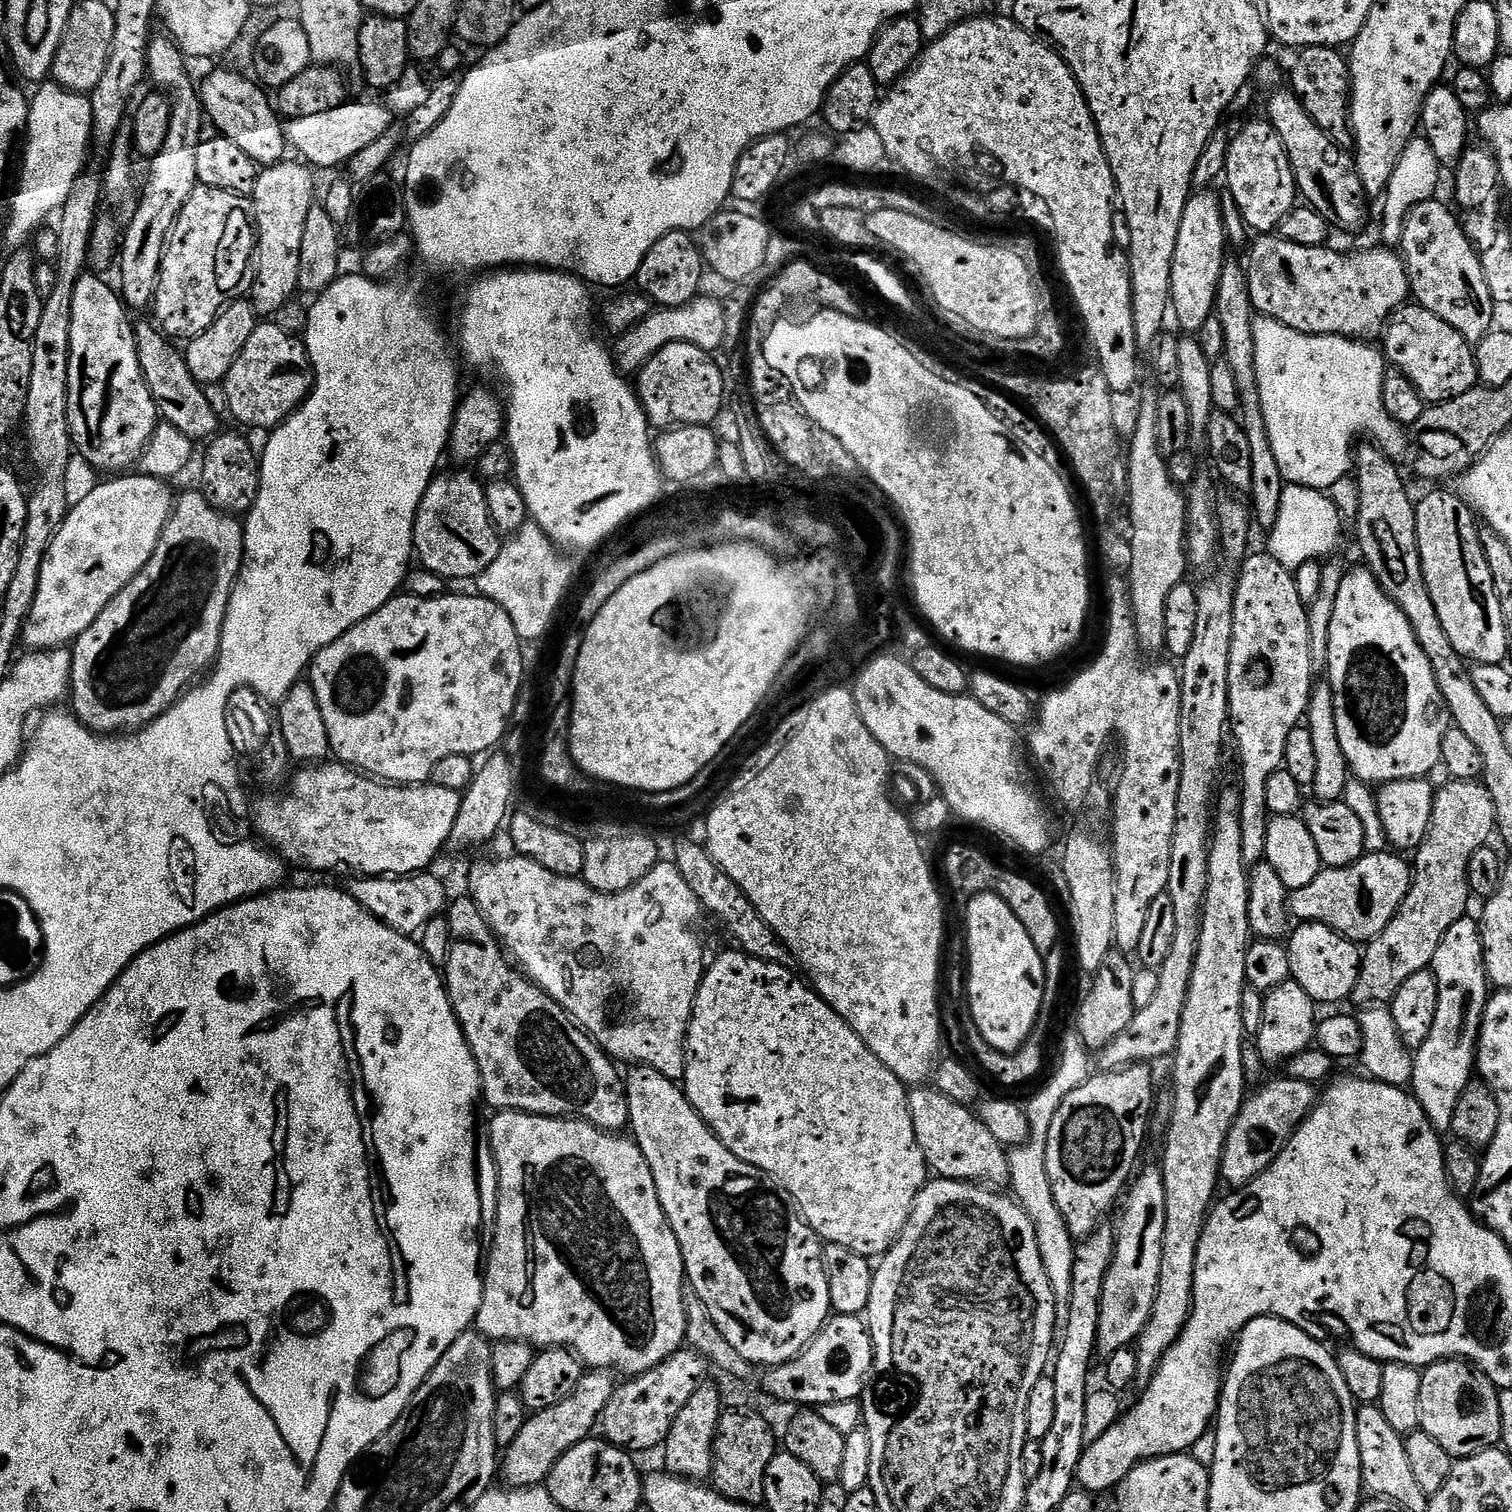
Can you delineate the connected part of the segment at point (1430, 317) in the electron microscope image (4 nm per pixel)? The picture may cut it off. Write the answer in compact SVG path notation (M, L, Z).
M1401 307L1387 325L1388 337L1384 340L1388 347L1387 359L1391 363L1393 360L1400 367L1397 369L1416 385L1421 396L1432 402L1448 402L1477 387L1478 356L1470 341L1429 308L1408 307Z

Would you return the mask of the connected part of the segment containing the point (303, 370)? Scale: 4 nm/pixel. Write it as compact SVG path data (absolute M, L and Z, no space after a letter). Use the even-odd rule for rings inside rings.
M257 323L250 342L226 381L232 416L244 424L271 430L284 423L308 399L314 388L314 367L303 339L291 336L276 324Z

